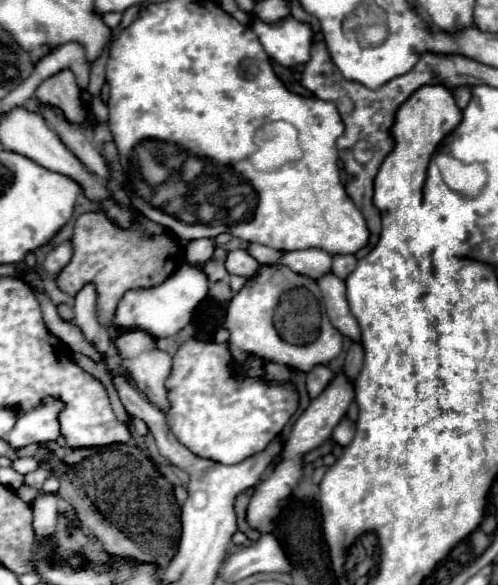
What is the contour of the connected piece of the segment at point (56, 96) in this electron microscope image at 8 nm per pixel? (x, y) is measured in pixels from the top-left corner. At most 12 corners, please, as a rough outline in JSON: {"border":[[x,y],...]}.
{"border":[[63,69],[37,87],[41,107],[81,125],[89,109],[75,75]]}

